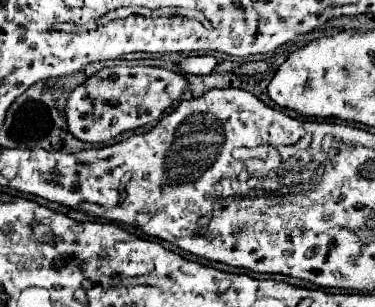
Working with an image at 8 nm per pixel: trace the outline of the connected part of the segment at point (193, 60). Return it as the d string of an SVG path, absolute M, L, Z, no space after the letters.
M192 55L186 57L180 65L182 73L190 73L190 75L208 75L214 67L216 67L216 59L212 55Z

